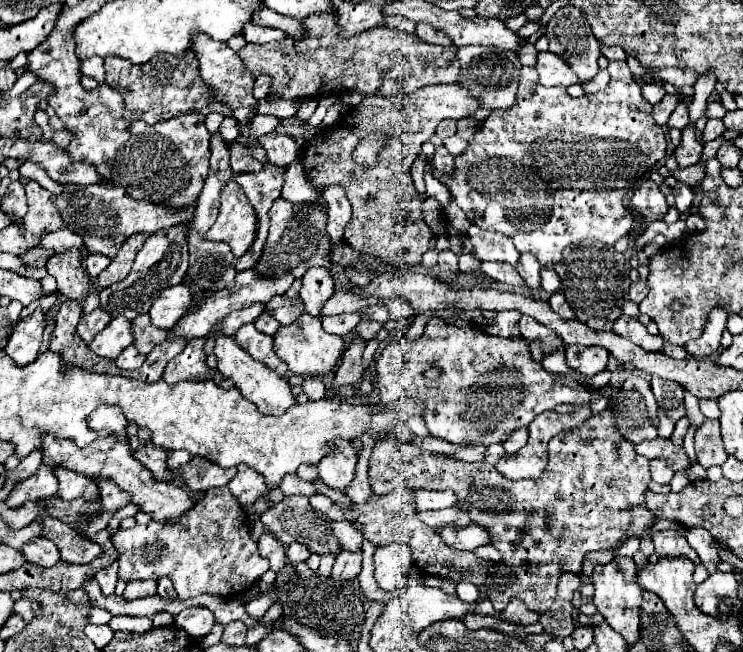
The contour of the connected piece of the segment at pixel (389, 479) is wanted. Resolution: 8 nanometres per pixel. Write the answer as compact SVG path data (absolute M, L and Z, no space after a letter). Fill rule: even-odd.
M610 408L602 410L596 416L590 416L578 428L558 434L550 440L548 446L548 466L544 474L536 480L522 480L512 482L500 476L490 464L486 462L462 462L458 458L446 454L434 454L422 450L412 444L400 442L396 436L388 436L378 440L372 448L368 480L372 492L382 496L394 490L398 484L408 488L424 488L424 490L454 490L458 496L458 506L464 508L470 518L490 532L492 546L496 546L510 572L518 576L518 584L514 588L502 588L502 592L490 592L492 606L502 612L512 596L518 596L530 610L546 612L554 598L556 598L556 582L562 572L578 574L582 570L582 558L586 552L592 550L612 550L614 544L622 538L636 536L640 538L644 530L652 522L652 514L644 502L644 492L648 490L650 472L648 460L634 452L634 446L618 432L614 414Z

